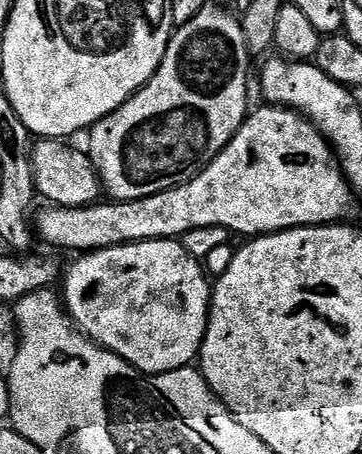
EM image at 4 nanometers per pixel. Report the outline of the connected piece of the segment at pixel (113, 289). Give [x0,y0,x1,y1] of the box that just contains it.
[63,239,211,376]

